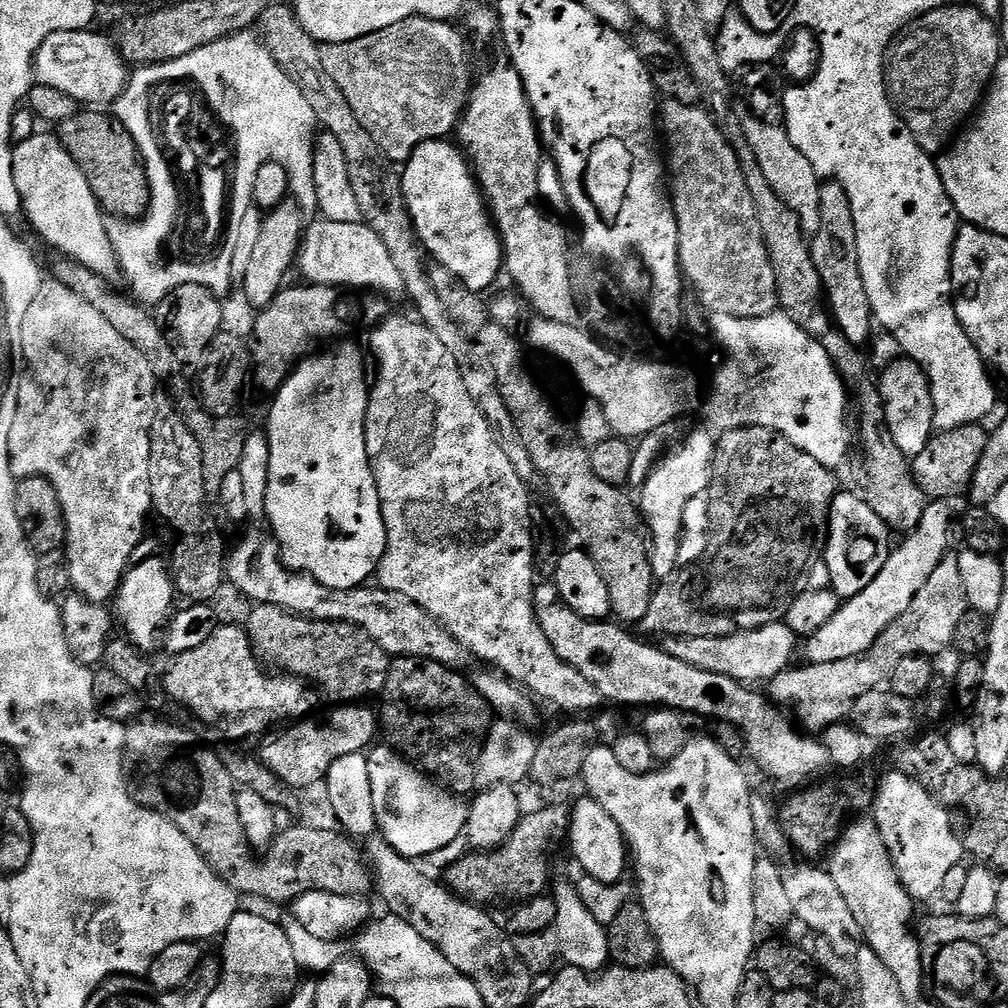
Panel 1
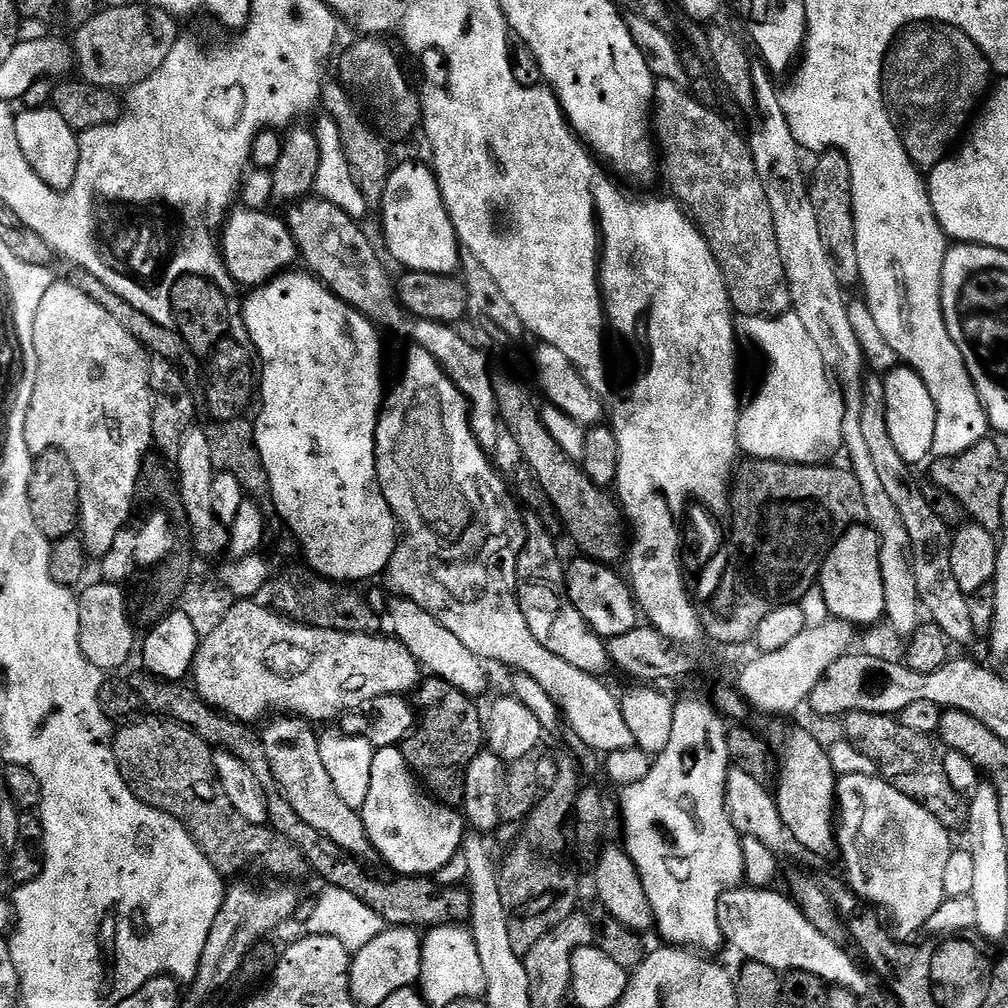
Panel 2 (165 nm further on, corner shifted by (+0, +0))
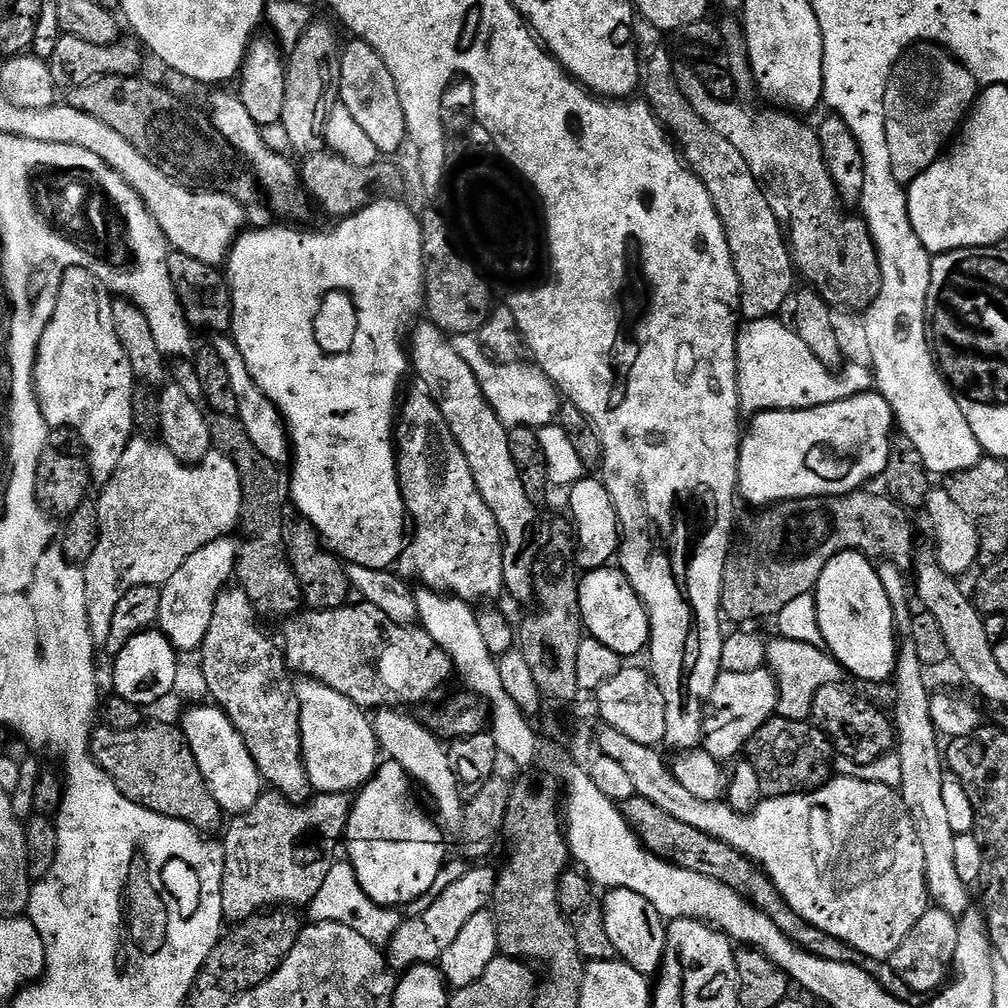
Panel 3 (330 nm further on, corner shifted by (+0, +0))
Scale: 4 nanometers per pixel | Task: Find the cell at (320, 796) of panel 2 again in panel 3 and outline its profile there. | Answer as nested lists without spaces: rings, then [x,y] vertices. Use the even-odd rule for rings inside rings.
[[[228,586],[220,593],[214,606],[214,618],[210,618],[210,630],[206,630],[204,643],[198,649],[200,672],[204,675],[204,684],[213,696],[215,703],[230,718],[232,725],[242,734],[246,750],[254,758],[260,771],[260,779],[265,785],[281,792],[295,804],[303,804],[310,796],[310,785],[304,755],[302,754],[302,734],[300,733],[300,703],[296,697],[293,673],[279,643],[276,644],[260,629],[256,621],[258,609],[250,602],[244,589]]]

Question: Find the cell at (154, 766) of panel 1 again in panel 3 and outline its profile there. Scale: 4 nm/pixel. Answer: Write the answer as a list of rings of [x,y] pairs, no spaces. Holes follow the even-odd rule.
[[[141,722],[134,730],[100,726],[92,733],[90,747],[104,773],[130,802],[166,818],[185,820],[201,834],[212,834],[216,827],[221,827],[218,802],[214,802],[206,778],[198,770],[194,750],[190,750],[188,740],[177,725],[175,728],[172,724]]]

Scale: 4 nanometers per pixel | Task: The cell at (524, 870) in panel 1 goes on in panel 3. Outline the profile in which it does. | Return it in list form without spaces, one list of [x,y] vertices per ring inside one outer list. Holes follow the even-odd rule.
[[[631,796],[629,800],[623,801],[622,811],[630,825],[640,836],[640,841],[645,848],[649,848],[655,856],[665,860],[671,860],[680,868],[694,870],[694,874],[706,874],[706,878],[714,878],[714,882],[722,882],[722,886],[730,886],[738,894],[746,897],[756,908],[760,908],[778,926],[780,930],[798,947],[814,954],[818,958],[826,958],[828,962],[846,962],[856,964],[866,974],[870,974],[875,980],[879,980],[891,996],[901,998],[909,995],[910,989],[904,979],[892,968],[891,963],[883,960],[875,960],[856,952],[854,946],[842,942],[842,938],[834,938],[834,934],[826,934],[818,930],[818,926],[810,926],[802,914],[794,914],[786,902],[786,898],[778,892],[778,886],[764,872],[759,864],[754,863],[749,856],[744,856],[734,846],[714,838],[709,832],[694,830],[694,826],[686,826],[686,822],[678,822],[678,818],[670,818],[666,810],[661,810],[641,796]]]

